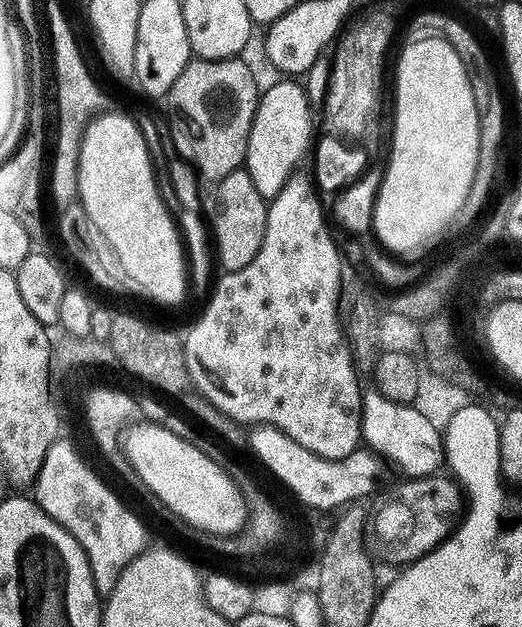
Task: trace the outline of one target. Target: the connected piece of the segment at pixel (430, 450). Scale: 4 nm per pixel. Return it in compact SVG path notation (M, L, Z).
M377 390L365 391L361 399L363 443L385 461L390 460L408 478L433 476L445 465L443 433L413 405L396 403Z

